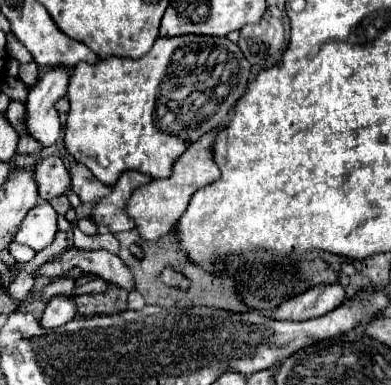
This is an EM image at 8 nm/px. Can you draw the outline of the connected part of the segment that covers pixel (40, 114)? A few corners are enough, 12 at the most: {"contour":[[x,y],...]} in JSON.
{"contour":[[56,67],[30,89],[28,133],[42,149],[60,137],[68,113],[68,69]]}

